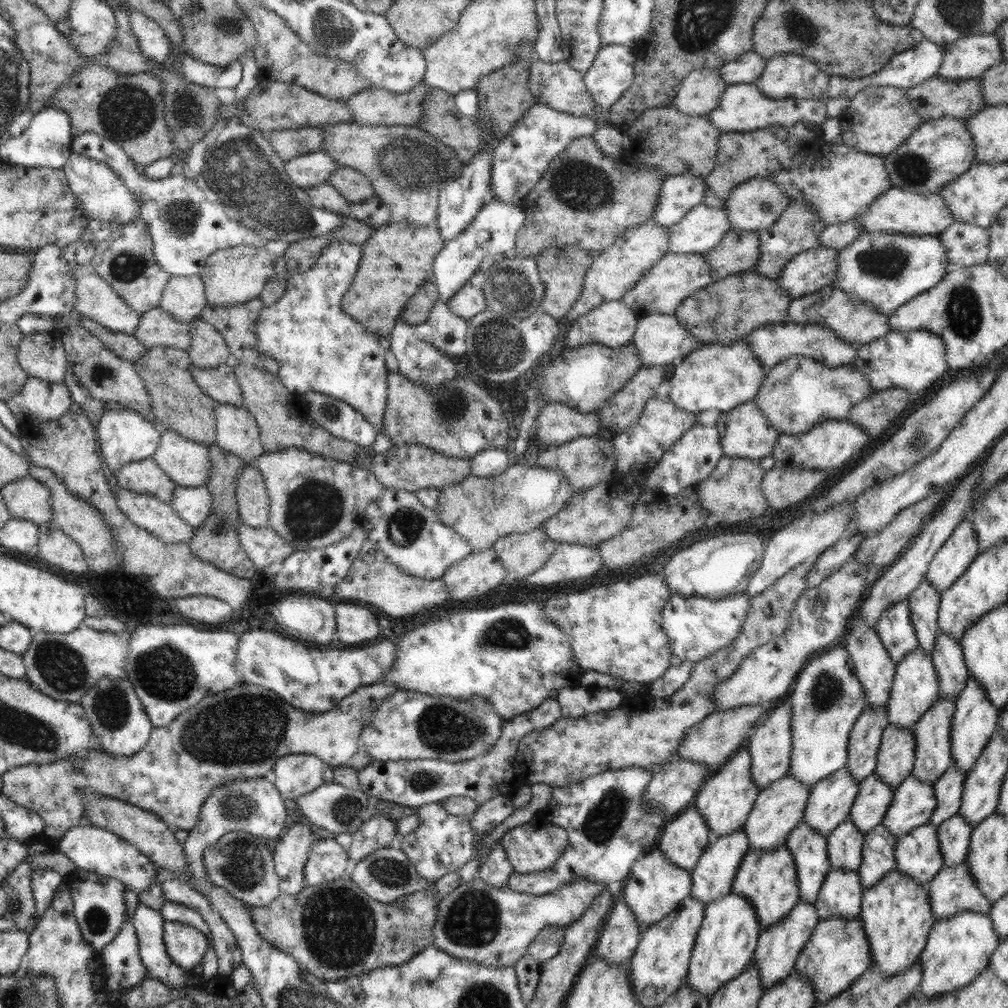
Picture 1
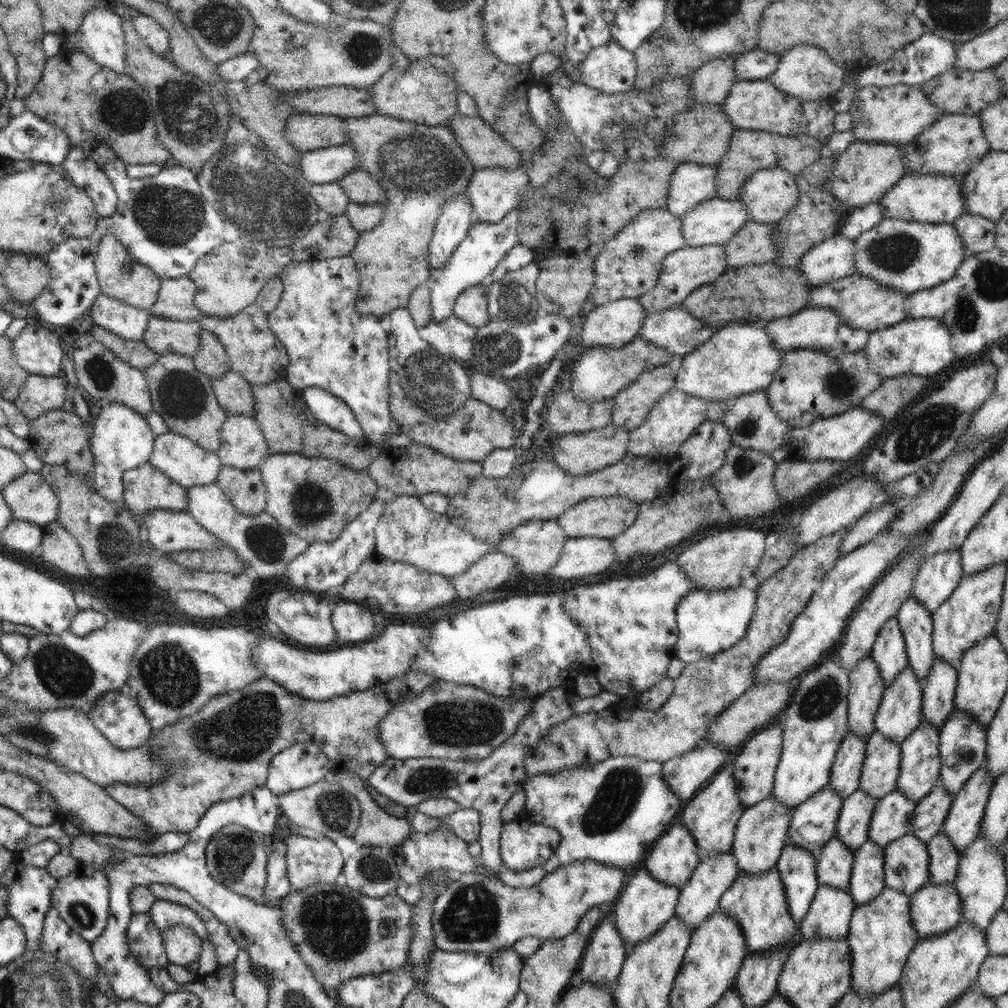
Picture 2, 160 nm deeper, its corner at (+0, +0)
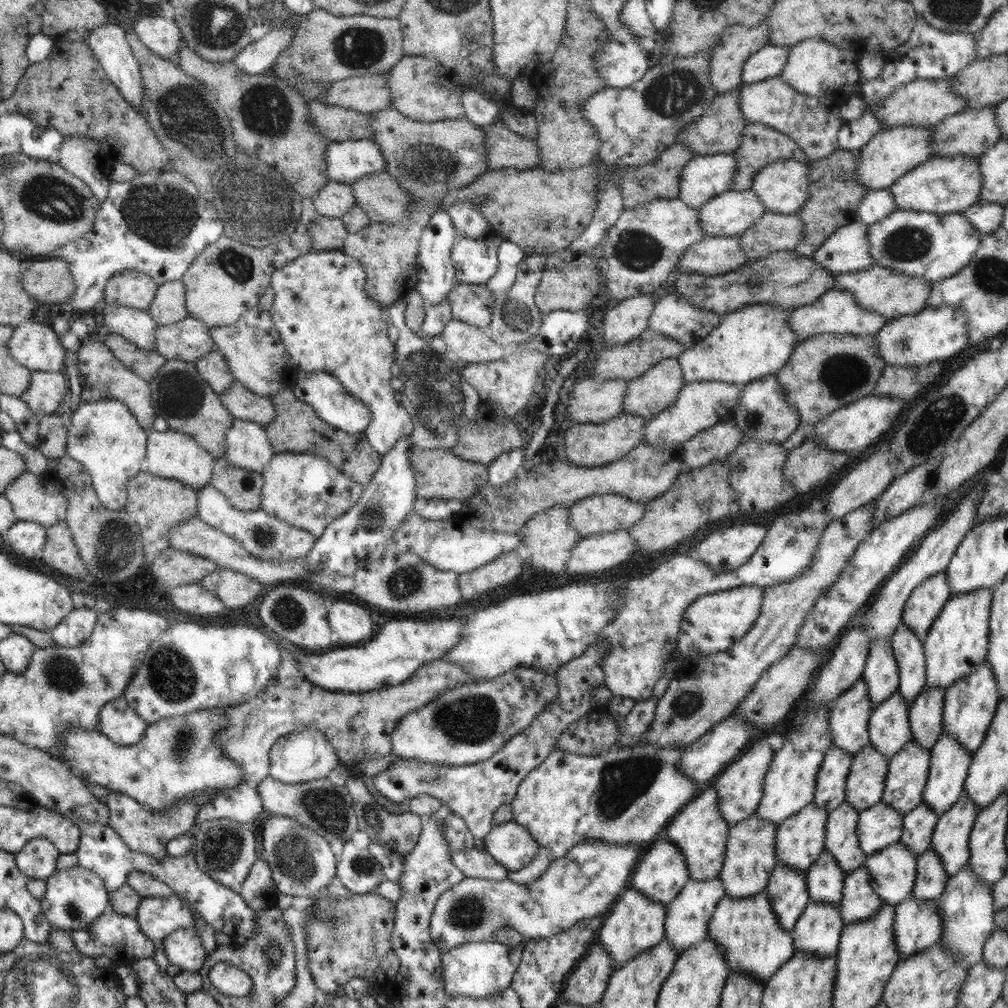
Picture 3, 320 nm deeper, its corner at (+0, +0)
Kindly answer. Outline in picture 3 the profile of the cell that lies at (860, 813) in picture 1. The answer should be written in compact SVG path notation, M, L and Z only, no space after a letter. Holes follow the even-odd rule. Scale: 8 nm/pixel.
M844 802L827 816L825 850L846 874L862 866L866 858L858 842L858 815L852 805Z

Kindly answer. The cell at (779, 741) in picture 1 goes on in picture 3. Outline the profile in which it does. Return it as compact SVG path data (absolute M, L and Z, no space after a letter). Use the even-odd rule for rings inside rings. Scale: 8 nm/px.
M762 738L755 741L750 748L745 749L742 756L730 763L720 774L720 778L716 779L713 787L718 793L718 811L722 815L729 828L735 824L746 820L749 816L755 814L758 806L764 796L763 786L765 774L768 772L770 763L772 762L774 751L768 743L768 738Z

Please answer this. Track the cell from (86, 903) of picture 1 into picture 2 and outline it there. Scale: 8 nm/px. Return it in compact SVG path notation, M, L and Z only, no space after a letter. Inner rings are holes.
M78 866L70 874L53 881L50 895L51 906L59 912L60 918L88 943L104 932L109 915L109 880L104 872Z

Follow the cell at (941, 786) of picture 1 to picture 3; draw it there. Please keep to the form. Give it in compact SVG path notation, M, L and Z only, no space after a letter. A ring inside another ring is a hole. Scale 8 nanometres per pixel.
M921 803L903 815L903 829L899 841L917 857L931 848L933 830L938 819L938 814L926 803Z

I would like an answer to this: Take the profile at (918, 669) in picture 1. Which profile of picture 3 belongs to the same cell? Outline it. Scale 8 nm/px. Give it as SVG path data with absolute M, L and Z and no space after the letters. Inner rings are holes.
M896 691L870 713L869 743L886 758L894 756L913 739L909 707L900 691Z

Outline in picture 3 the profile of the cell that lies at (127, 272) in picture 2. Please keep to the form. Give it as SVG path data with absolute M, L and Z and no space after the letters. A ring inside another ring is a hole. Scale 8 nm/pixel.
M119 270L107 280L103 296L107 304L119 304L147 311L157 288L154 280L143 272Z

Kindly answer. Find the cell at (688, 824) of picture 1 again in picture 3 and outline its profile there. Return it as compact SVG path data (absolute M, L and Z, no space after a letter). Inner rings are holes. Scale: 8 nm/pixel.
M662 835L653 842L652 847L637 863L631 875L629 886L633 886L643 892L650 900L661 902L667 906L676 898L676 895L689 881L689 878L689 870L682 851L671 840L667 840Z

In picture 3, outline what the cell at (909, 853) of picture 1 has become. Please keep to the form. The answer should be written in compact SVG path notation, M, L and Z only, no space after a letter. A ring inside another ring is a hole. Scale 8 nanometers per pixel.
M900 841L865 858L871 887L882 902L895 906L911 896L916 880L916 859Z

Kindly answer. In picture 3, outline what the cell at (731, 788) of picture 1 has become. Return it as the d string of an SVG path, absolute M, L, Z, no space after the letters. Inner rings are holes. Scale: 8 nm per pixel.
M714 787L704 790L678 811L667 824L663 836L682 851L693 880L712 880L722 868L729 835L728 823L718 811L718 793Z

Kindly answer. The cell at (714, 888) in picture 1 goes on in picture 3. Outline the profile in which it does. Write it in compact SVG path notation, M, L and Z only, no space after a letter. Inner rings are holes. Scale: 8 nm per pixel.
M719 876L712 880L693 880L692 878L681 888L676 898L666 906L665 938L678 951L692 948L706 939L708 923L712 918L716 905L724 898L725 888Z

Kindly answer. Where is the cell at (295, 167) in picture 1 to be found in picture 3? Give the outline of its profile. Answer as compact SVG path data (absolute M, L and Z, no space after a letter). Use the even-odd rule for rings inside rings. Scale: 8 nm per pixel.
M370 139L332 141L325 150L325 163L329 180L346 185L387 167L380 147Z

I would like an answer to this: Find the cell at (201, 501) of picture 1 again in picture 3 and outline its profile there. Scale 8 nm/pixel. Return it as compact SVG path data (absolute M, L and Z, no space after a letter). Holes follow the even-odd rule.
M208 484L198 489L198 514L197 517L213 526L216 530L231 536L239 542L250 555L264 560L287 561L302 559L314 546L315 536L304 530L296 528L286 521L275 516L270 516L265 510L241 511L234 508L229 500L216 488Z

